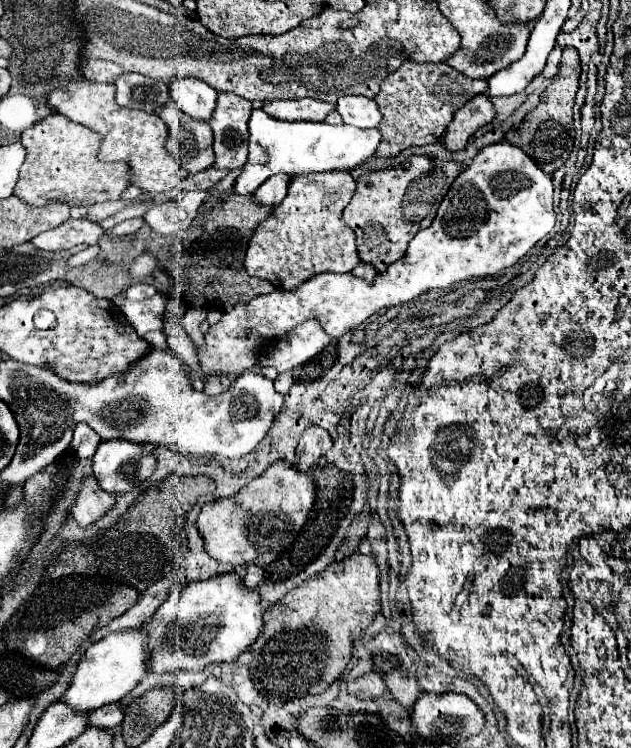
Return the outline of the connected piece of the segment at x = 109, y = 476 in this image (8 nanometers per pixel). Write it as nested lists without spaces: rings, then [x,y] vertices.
[[[103,441],[95,455],[93,455],[93,473],[99,481],[99,485],[109,491],[109,493],[115,493],[115,495],[121,495],[121,493],[129,493],[131,489],[135,489],[141,481],[149,479],[149,475],[155,471],[155,465],[157,465],[157,459],[153,455],[153,451],[147,447],[147,445],[137,445],[137,443],[131,443],[131,441]]]

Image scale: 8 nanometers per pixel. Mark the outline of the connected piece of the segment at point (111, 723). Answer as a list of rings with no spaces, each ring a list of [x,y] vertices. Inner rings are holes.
[[[121,703],[105,705],[101,709],[95,709],[89,715],[89,725],[101,727],[101,729],[113,729],[113,727],[121,725],[121,721],[123,721],[123,707],[121,707]]]

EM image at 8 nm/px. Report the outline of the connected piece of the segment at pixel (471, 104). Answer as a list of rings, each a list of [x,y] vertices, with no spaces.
[[[481,93],[477,97],[473,97],[471,101],[467,101],[467,105],[463,105],[461,109],[455,111],[453,121],[447,127],[447,133],[443,137],[443,143],[447,145],[447,149],[451,151],[459,151],[465,149],[469,143],[469,137],[483,125],[491,123],[493,117],[497,115],[491,99]]]

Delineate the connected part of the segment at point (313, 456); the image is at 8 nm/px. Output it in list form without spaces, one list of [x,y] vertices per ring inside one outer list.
[[[321,427],[305,429],[297,445],[297,457],[299,457],[297,469],[307,473],[315,463],[321,461],[321,457],[331,449],[331,445],[333,445],[333,439],[325,429]]]

